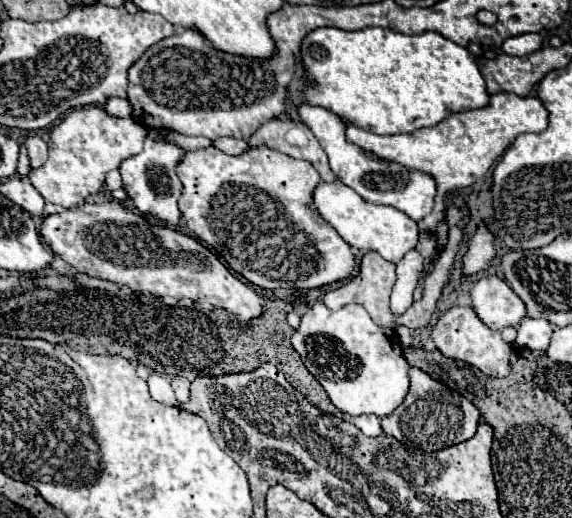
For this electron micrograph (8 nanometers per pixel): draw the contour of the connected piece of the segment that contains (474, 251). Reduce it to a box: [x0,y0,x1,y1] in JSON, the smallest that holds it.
[461,222,497,276]

